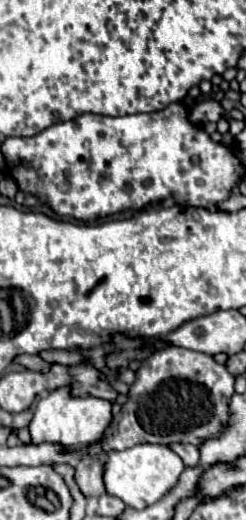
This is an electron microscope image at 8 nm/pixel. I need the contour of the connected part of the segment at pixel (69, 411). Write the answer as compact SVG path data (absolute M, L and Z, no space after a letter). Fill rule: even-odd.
M59 387L51 391L45 399L39 399L35 407L35 417L29 425L31 443L55 443L65 451L83 453L87 447L103 439L105 429L111 423L111 403L95 397L71 397L67 387Z

